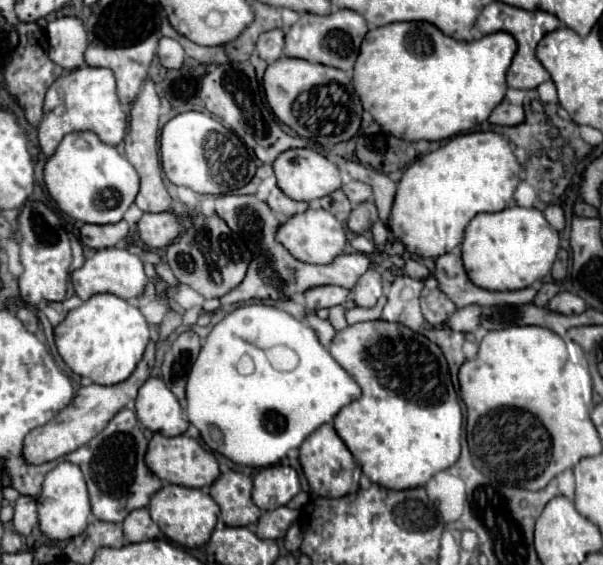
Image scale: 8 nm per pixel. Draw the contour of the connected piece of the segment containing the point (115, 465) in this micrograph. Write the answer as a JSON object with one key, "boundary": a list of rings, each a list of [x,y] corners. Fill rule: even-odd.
{"boundary":[[[119,410],[115,414],[115,418],[105,426],[105,430],[101,430],[89,444],[77,448],[75,452],[65,454],[61,460],[69,460],[81,466],[83,476],[87,480],[87,488],[89,488],[89,498],[91,498],[91,512],[95,518],[103,520],[103,522],[123,522],[127,518],[127,514],[135,508],[145,508],[151,500],[151,496],[163,486],[163,482],[145,466],[145,450],[147,450],[147,438],[143,436],[141,424],[135,416],[133,410]]]}

